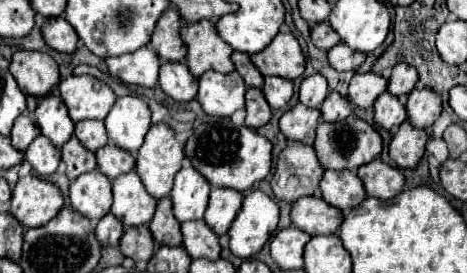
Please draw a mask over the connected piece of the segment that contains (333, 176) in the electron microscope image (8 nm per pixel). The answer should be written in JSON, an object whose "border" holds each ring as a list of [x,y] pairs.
{"border":[[[324,171],[320,191],[322,199],[342,213],[350,211],[350,207],[356,207],[366,197],[362,181],[352,171]]]}

